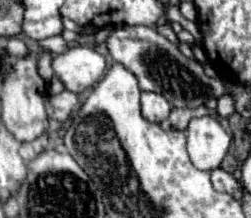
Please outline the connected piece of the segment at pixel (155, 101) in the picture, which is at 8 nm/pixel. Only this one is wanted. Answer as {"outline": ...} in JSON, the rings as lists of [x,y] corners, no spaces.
{"outline":[[[142,92],[142,116],[150,122],[162,122],[170,114],[170,104],[162,94]]]}

